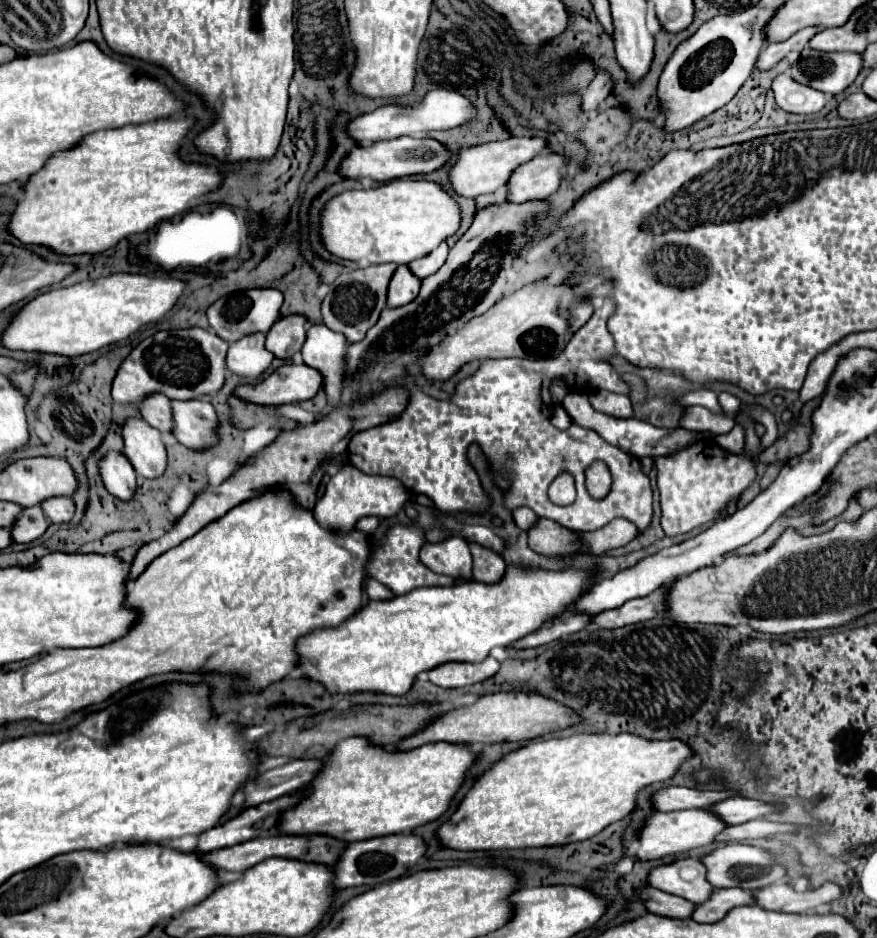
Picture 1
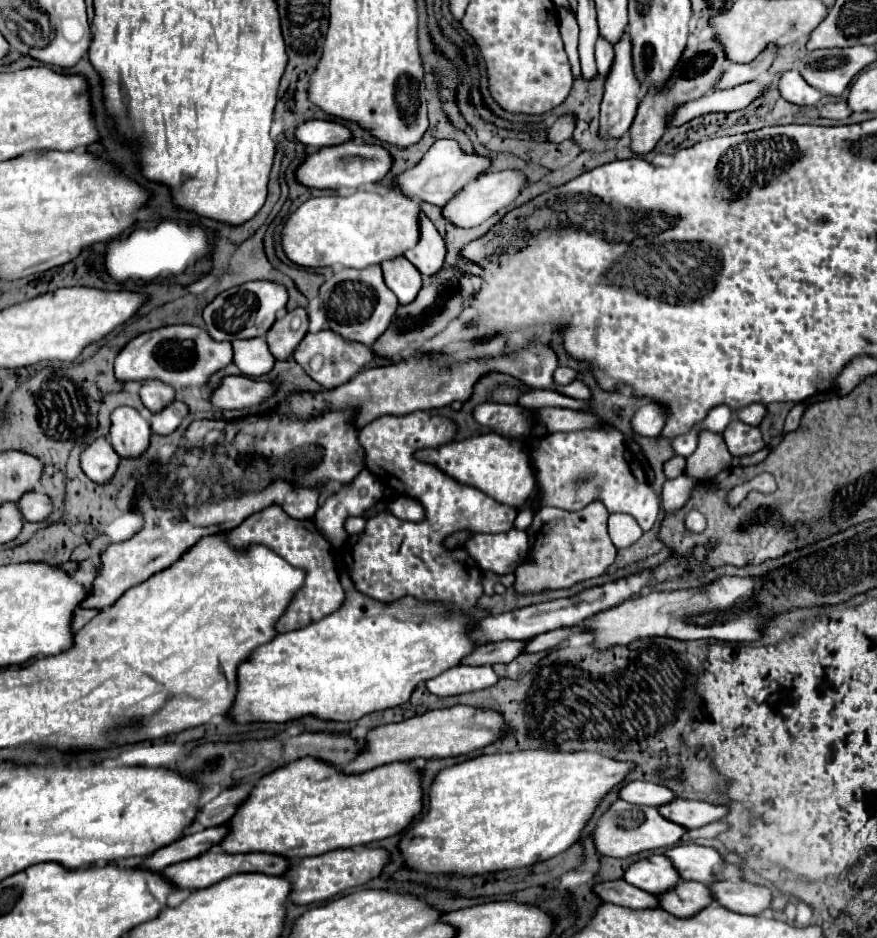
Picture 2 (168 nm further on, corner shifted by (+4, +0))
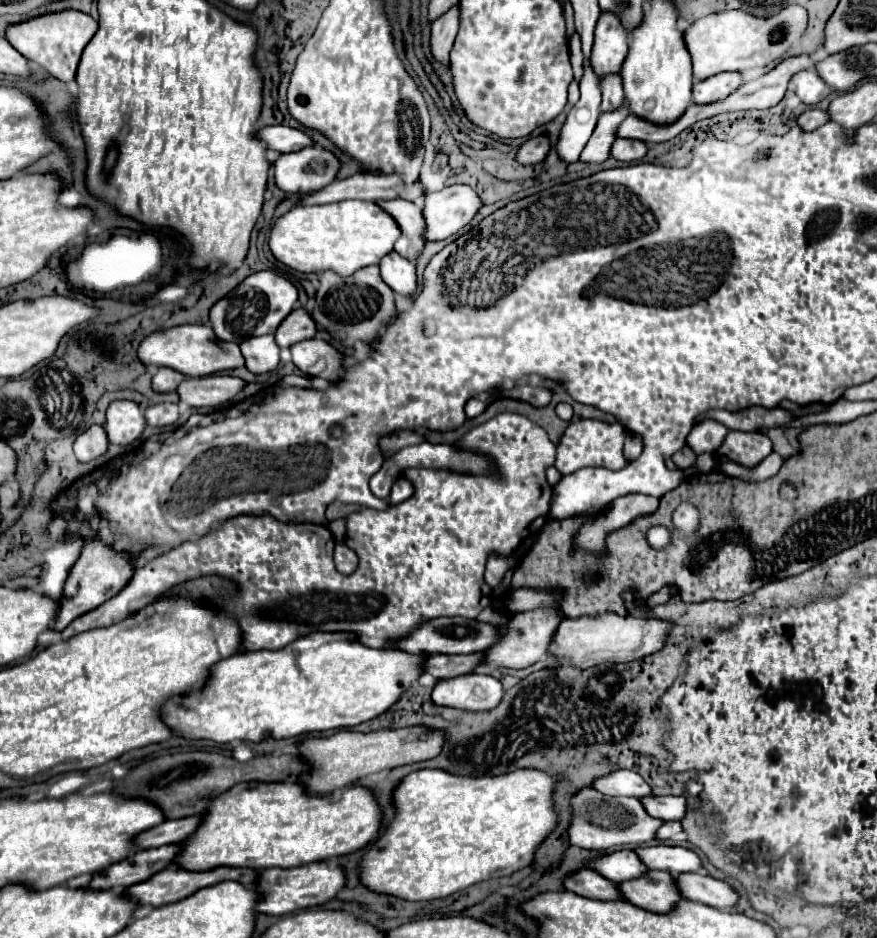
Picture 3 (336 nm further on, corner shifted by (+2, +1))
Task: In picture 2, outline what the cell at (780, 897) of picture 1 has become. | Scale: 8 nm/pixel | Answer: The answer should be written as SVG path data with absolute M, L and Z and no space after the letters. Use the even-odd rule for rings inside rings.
M748 881L714 883L710 887L712 887L712 893L716 895L716 903L736 913L758 915L770 909L770 903L772 903L772 891L768 887L754 885Z

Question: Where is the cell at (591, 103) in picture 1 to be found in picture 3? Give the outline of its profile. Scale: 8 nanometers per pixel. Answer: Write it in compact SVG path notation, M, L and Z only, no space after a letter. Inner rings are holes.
M538 136L538 138L530 138L526 140L518 154L516 154L516 162L522 166L530 166L530 164L540 164L546 154L548 154L550 146L548 146L548 138L546 136Z

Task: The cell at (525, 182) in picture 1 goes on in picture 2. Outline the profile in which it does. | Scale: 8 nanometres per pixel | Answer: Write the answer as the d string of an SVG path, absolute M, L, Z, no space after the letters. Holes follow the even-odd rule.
M516 169L484 173L484 175L480 175L480 179L476 179L476 183L468 183L468 187L464 187L464 191L456 199L452 199L452 203L444 205L444 217L450 223L456 223L458 227L480 225L482 221L492 217L496 211L506 209L512 201L516 201L516 197L522 193L522 189L526 185L528 185L528 177Z

